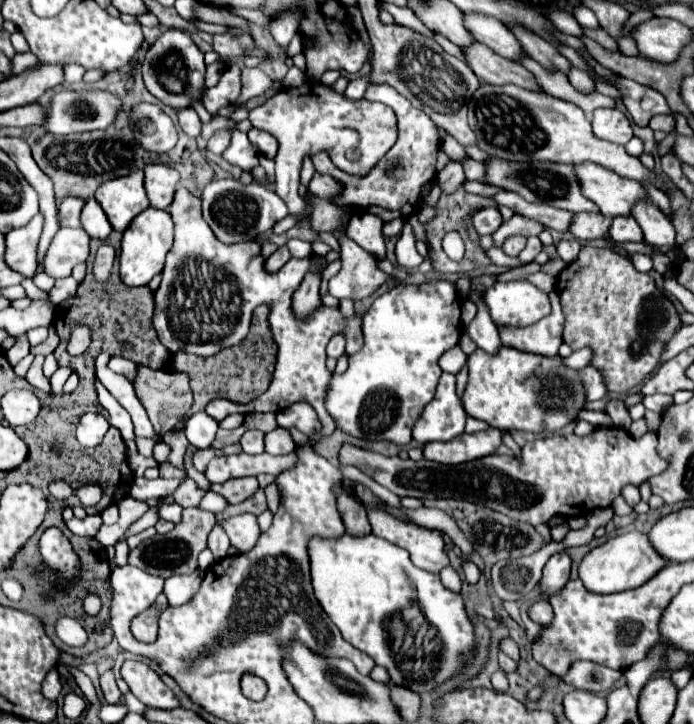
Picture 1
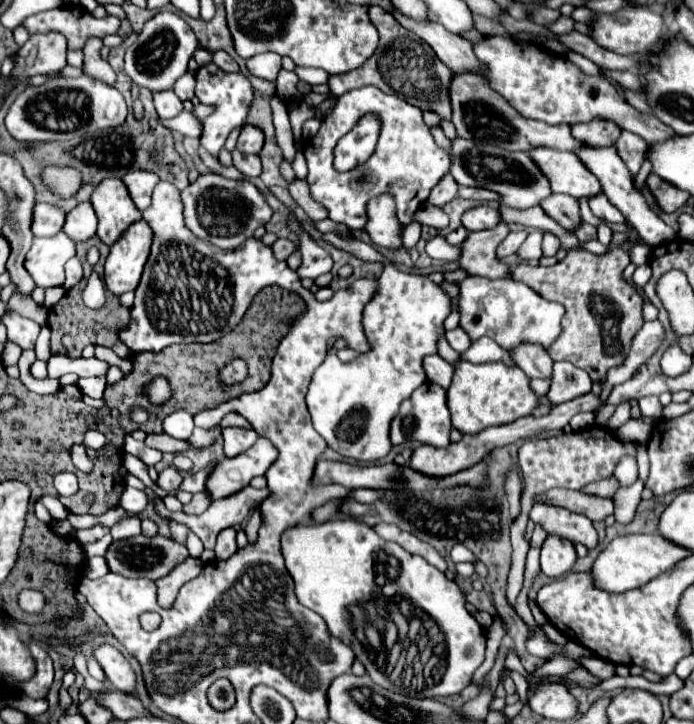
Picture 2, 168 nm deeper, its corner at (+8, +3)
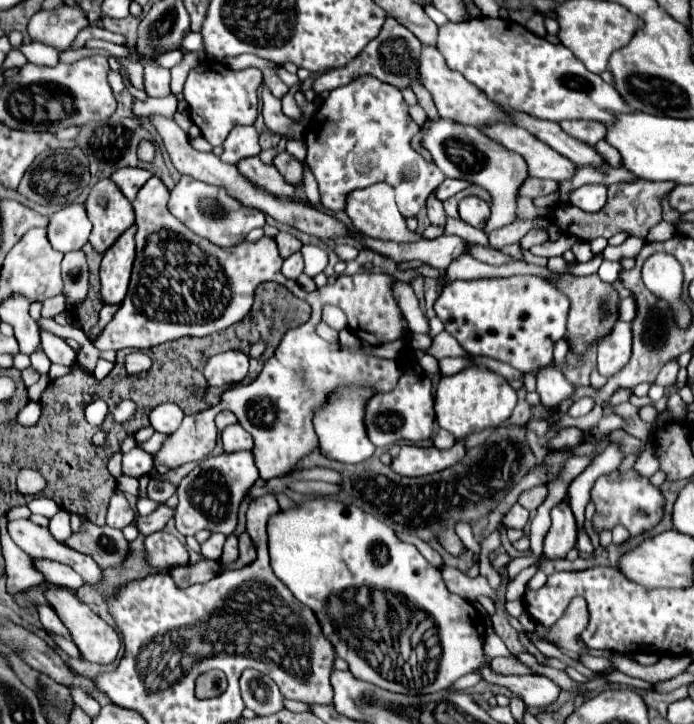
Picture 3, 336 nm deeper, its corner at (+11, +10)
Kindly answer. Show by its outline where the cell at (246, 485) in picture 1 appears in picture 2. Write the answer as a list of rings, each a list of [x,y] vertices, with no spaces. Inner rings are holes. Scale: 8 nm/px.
[[[199,491],[199,493],[193,495],[193,499],[187,505],[183,505],[183,513],[187,513],[187,515],[199,515],[209,505],[211,505],[211,499],[207,499],[207,491]]]

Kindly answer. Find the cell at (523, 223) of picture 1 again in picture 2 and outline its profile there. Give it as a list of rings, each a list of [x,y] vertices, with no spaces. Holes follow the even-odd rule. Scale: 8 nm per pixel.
[[[499,223],[499,227],[469,233],[467,239],[461,243],[461,257],[459,269],[467,275],[479,275],[489,279],[507,277],[507,265],[495,263],[495,249],[507,237],[509,227]]]

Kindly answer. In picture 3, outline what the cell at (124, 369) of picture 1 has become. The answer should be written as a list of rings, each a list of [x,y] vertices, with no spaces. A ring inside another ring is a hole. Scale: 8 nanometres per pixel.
[[[40,330],[40,338],[42,338],[42,348],[44,348],[46,356],[50,358],[50,362],[74,366],[76,354],[62,338],[58,338],[58,336],[50,334],[50,332],[44,332],[44,330]]]

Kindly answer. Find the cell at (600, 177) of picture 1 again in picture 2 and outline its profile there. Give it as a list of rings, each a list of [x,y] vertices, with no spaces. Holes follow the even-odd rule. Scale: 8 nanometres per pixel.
[[[535,147],[533,151],[527,151],[527,155],[533,159],[539,171],[543,171],[543,175],[549,179],[553,193],[567,193],[573,195],[575,199],[581,197],[589,199],[591,195],[601,193],[595,175],[591,175],[591,171],[587,171],[581,165],[577,155],[547,147]]]

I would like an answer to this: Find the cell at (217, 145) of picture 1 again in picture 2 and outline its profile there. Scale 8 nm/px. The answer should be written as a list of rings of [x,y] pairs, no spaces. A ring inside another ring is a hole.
[[[209,63],[209,65],[203,65],[199,67],[199,71],[195,73],[195,79],[197,79],[197,85],[195,85],[195,97],[199,99],[199,103],[203,105],[213,105],[213,113],[203,121],[203,135],[201,135],[201,145],[211,153],[211,155],[217,155],[229,133],[235,129],[235,127],[241,127],[241,123],[245,123],[245,117],[249,113],[249,107],[251,107],[251,101],[253,101],[253,87],[251,87],[251,81],[243,75],[243,73],[225,73],[221,71],[215,63]]]

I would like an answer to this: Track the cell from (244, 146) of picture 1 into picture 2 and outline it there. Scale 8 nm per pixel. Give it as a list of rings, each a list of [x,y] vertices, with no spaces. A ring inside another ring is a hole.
[[[233,151],[233,165],[245,177],[259,177],[261,175],[261,159],[257,155],[243,155],[241,151]]]

